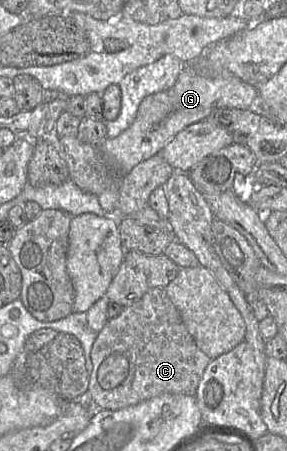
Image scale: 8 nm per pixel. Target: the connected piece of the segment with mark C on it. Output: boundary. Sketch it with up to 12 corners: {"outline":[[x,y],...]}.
{"outline":[[165,288],[108,319],[87,402],[195,396],[212,361]]}

